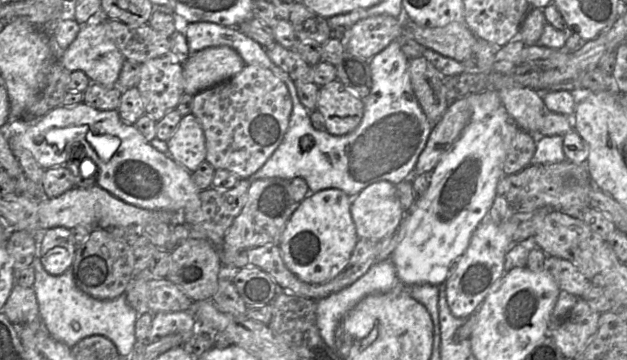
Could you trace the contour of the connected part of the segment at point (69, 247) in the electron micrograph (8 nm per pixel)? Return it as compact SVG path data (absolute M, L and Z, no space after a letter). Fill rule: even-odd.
M53 227L39 237L37 257L49 274L61 275L68 268L72 268L76 249L71 229Z

